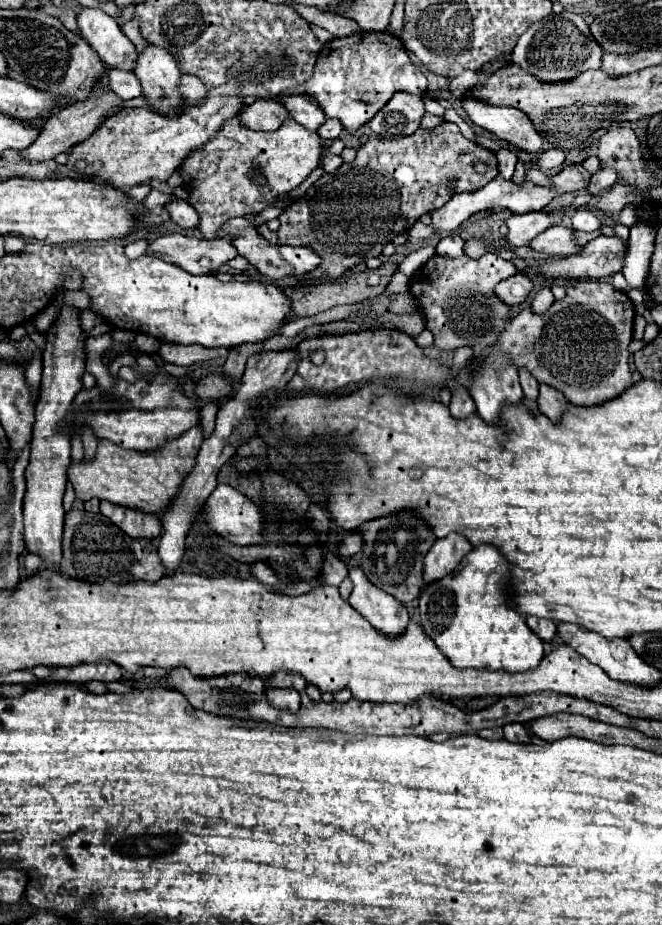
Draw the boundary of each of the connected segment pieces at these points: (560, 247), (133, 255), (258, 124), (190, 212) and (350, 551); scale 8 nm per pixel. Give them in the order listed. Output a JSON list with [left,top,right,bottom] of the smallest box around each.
[[529,225,581,257],[125,239,148,259],[239,99,287,131],[165,197,199,229],[337,531,363,557]]

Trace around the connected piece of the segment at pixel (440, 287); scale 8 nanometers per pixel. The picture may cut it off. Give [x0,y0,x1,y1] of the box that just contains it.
[409,253,515,355]

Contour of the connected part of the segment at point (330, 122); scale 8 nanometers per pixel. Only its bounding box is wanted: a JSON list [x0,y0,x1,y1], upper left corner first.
[317,119,343,139]

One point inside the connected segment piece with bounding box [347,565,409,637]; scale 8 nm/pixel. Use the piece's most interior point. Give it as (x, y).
(385, 613)

